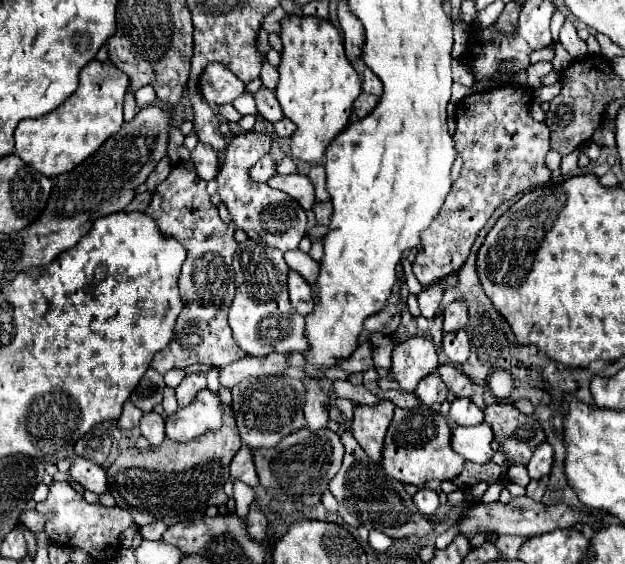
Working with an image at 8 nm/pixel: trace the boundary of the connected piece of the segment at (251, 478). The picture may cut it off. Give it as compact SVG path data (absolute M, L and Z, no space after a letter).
M243 446L243 448L235 454L235 458L233 458L233 462L231 462L231 476L233 476L235 480L245 482L247 486L253 486L253 488L259 484L257 472L255 472L255 464L253 464L253 460L251 460L249 448Z

